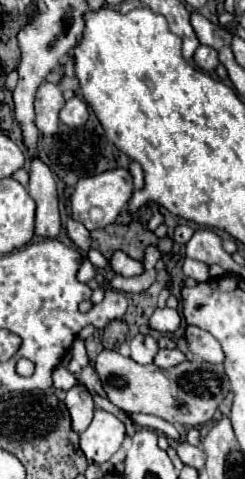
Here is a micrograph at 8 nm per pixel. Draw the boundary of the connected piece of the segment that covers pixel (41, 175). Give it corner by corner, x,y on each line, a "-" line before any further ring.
33,159
31,161
31,179
27,185
29,195
37,203
37,215
35,215
35,235
43,239
55,239
61,231
61,217
59,217
59,197
57,197
57,185
49,171
49,167

